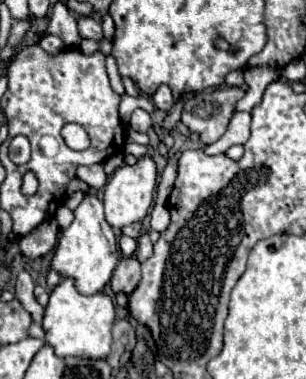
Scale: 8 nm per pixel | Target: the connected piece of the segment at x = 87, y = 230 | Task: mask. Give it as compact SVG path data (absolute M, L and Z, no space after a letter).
M86 193L78 209L74 211L74 221L64 229L64 233L58 239L52 269L58 271L62 277L74 277L76 289L82 295L92 295L102 291L102 287L110 283L112 273L118 265L118 257L120 257L118 241L112 227L104 219L104 205L96 195Z

